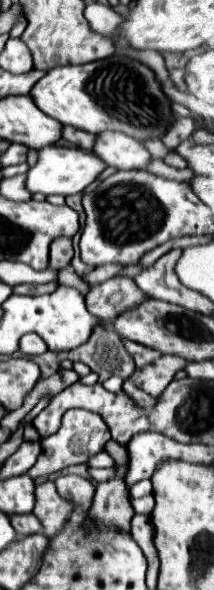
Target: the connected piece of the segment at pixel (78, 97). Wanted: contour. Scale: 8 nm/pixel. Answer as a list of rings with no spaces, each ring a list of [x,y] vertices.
[[[114,54],[104,60],[96,60],[82,66],[58,66],[52,68],[36,86],[30,90],[30,98],[36,102],[36,106],[44,112],[62,122],[64,126],[74,126],[78,130],[90,132],[90,134],[102,134],[104,130],[116,130],[124,132],[140,142],[144,140],[160,140],[168,128],[174,122],[172,114],[172,102],[164,94],[160,80],[156,74],[142,62],[132,60],[128,56]]]

